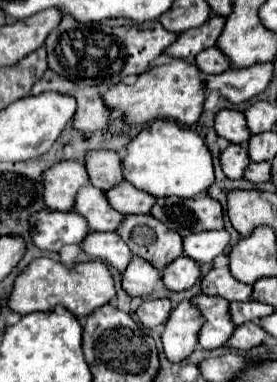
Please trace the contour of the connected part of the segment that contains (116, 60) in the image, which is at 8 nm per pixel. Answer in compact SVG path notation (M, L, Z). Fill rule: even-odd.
M64 16L60 26L50 32L46 40L48 66L74 84L110 86L126 76L138 76L150 70L150 64L164 54L164 50L178 38L174 32L166 32L164 26L154 22L78 22L72 16Z

